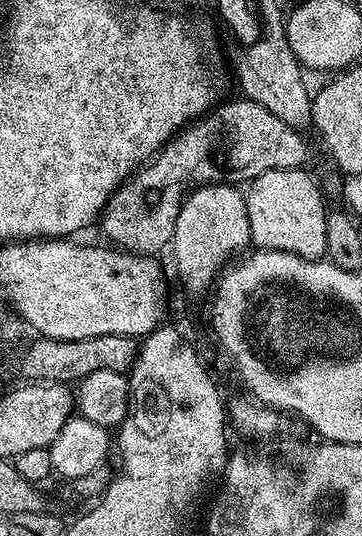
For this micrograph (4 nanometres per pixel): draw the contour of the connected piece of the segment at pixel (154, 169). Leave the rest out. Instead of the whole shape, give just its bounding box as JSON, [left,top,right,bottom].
[100,98,310,257]

